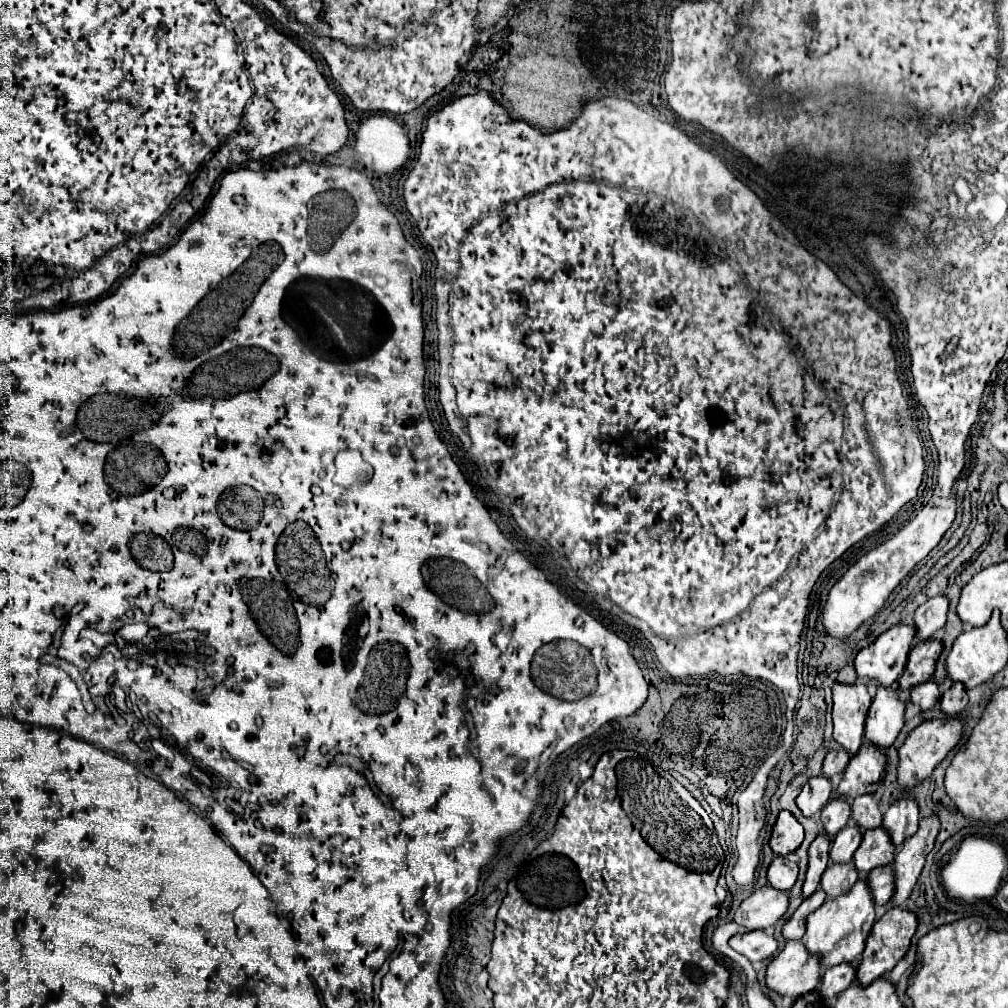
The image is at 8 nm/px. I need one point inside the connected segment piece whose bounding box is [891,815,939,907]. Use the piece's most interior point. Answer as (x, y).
(909, 861)

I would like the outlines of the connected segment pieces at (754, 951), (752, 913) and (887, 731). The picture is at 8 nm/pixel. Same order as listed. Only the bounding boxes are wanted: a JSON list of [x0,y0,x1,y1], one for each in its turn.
[[729,931,777,963],[733,885,787,929],[865,687,905,751]]

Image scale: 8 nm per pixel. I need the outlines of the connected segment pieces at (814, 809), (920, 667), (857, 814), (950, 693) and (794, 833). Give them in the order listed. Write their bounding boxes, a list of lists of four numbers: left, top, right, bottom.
[[795,775,833,817],[899,641,941,691],[851,795,883,829],[941,685,967,717],[769,811,803,855]]

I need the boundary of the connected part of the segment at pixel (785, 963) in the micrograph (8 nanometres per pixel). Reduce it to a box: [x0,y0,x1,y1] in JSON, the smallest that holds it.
[767,941,821,999]

